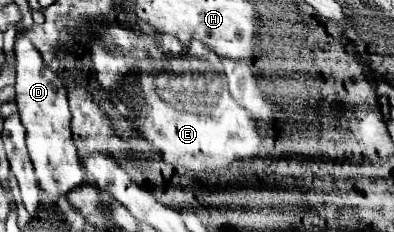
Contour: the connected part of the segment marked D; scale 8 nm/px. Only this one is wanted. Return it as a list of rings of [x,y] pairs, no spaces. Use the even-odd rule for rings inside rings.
[[[24,36],[16,38],[16,70],[16,106],[26,128],[28,154],[34,164],[38,186],[46,192],[48,206],[56,206],[62,196],[68,196],[70,190],[80,188],[86,182],[78,150],[72,140],[66,84],[44,64],[40,52],[32,46],[32,42],[26,42]]]

